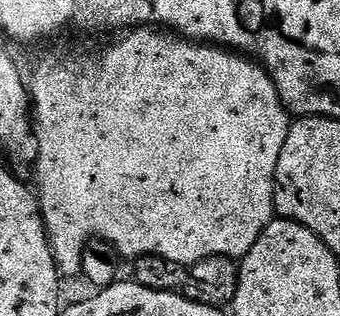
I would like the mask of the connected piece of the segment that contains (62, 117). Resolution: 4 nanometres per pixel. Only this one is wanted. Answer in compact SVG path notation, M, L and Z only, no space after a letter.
M143 26L123 31L119 36L122 37L115 44L108 45L95 60L90 56L44 57L34 68L34 81L31 79L28 84L32 97L34 136L38 139L38 160L32 172L38 175L38 205L42 208L42 221L59 273L63 277L78 276L82 271L82 254L86 245L95 238L110 244L122 258L154 255L168 262L191 266L213 256L244 257L270 221L275 219L276 162L280 158L280 150L284 150L284 138L288 138L292 123L272 78L257 59L213 44L183 40L166 30Z

